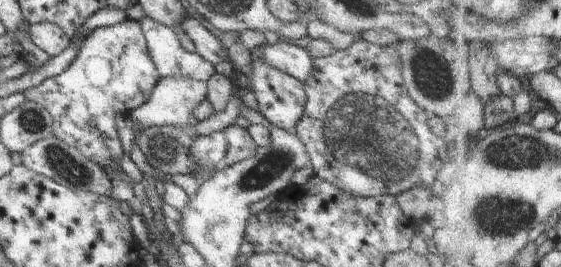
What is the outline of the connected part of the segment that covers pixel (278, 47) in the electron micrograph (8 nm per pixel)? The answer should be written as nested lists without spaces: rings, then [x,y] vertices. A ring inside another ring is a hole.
[[[277,40],[274,44],[262,45],[258,56],[272,68],[276,68],[302,83],[310,78],[313,59],[304,48],[300,48],[288,40]]]

